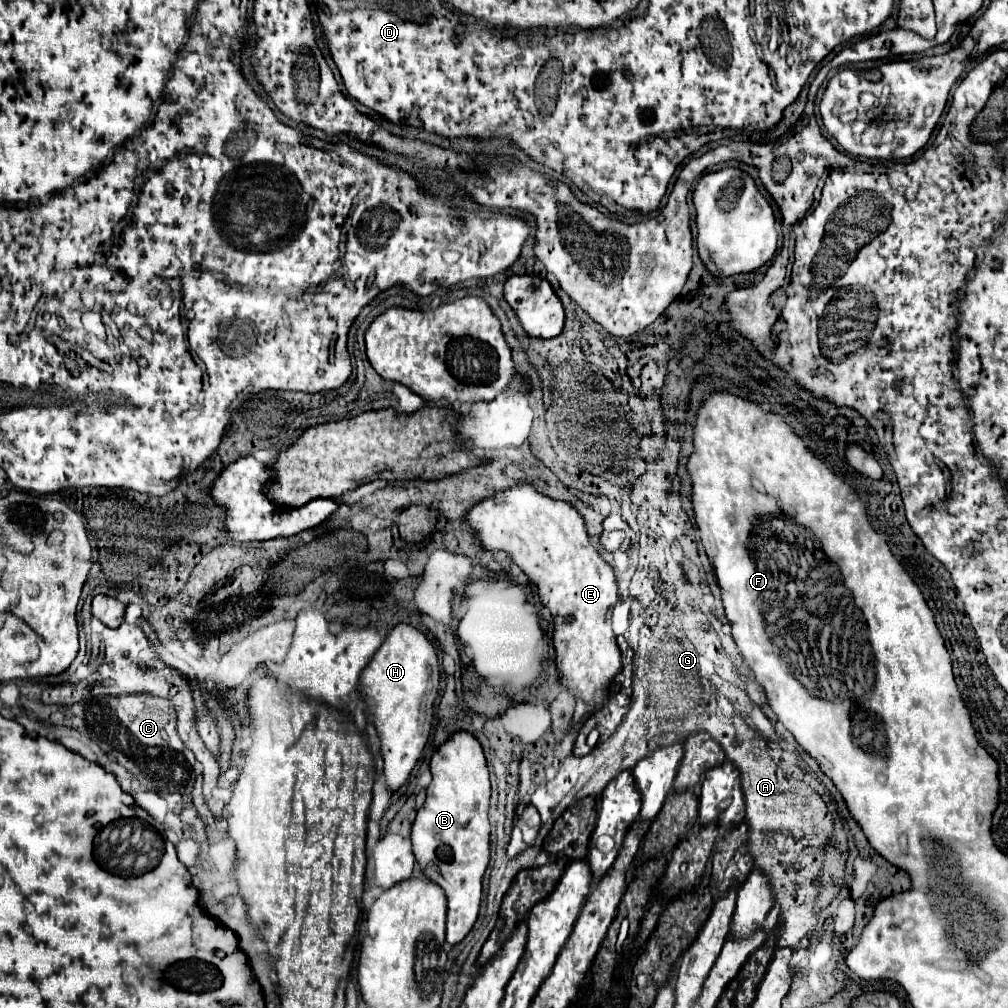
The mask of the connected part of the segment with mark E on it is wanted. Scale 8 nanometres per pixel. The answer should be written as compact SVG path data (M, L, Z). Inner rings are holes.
M520 482L518 486L498 492L492 498L482 500L472 506L468 512L468 524L476 530L476 536L488 550L506 552L516 566L528 576L530 582L538 586L540 602L550 610L554 618L554 636L552 644L556 650L556 670L560 676L560 686L564 686L576 700L582 700L586 706L584 718L604 702L604 694L608 694L608 682L620 672L622 658L616 644L616 636L610 626L606 626L606 612L610 606L618 602L616 578L614 570L598 556L594 546L588 542L586 526L582 516L568 504L560 500L552 500L534 486Z

